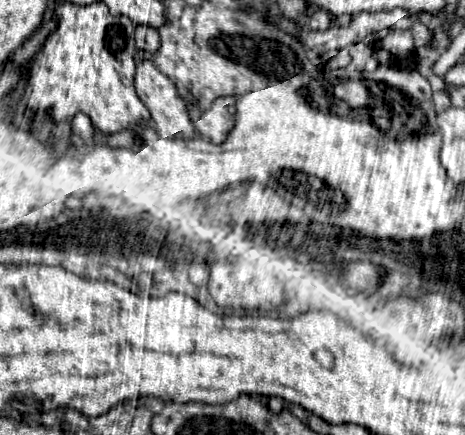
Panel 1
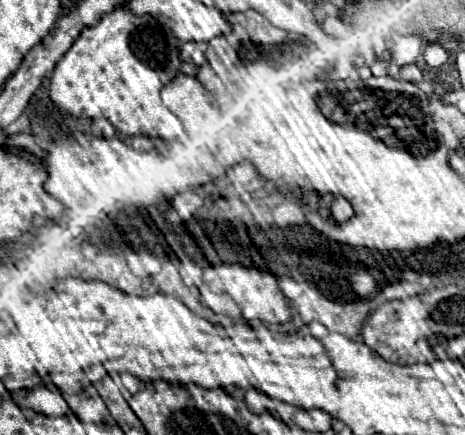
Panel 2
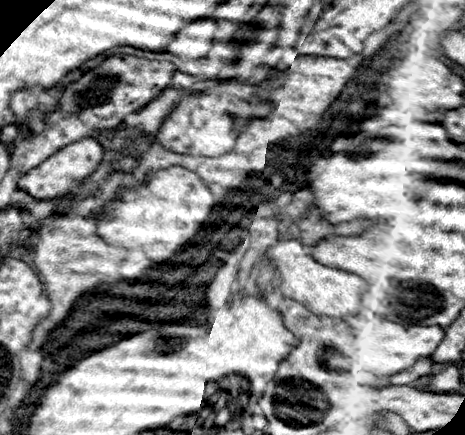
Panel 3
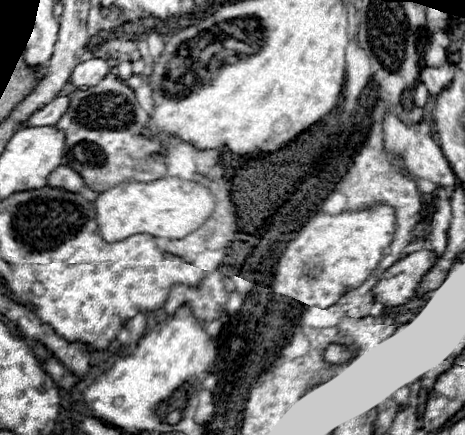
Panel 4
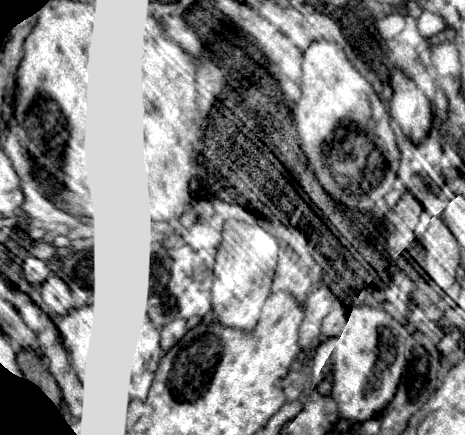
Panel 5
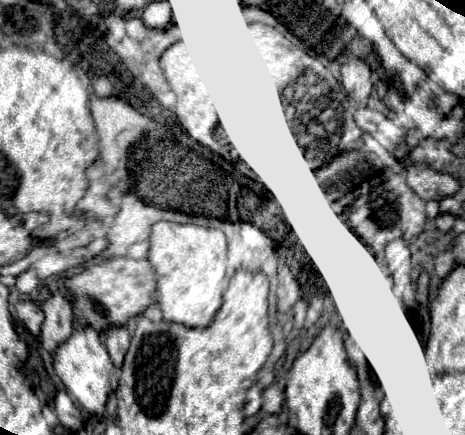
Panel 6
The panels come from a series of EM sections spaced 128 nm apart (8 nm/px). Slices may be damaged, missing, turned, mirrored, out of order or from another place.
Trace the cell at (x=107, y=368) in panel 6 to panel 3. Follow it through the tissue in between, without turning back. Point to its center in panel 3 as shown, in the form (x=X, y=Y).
(x=395, y=345)

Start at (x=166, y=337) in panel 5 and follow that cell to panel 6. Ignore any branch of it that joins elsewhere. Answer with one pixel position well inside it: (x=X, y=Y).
(x=117, y=341)

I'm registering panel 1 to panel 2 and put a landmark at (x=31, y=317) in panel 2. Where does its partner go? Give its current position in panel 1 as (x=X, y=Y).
(x=41, y=323)

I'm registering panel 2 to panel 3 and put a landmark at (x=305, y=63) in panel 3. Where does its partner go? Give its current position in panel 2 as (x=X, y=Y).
(x=70, y=292)

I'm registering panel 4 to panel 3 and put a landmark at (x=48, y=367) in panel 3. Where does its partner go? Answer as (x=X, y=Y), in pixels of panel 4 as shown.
(x=346, y=88)

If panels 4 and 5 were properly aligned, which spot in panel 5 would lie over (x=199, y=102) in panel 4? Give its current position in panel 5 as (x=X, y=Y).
(x=162, y=198)

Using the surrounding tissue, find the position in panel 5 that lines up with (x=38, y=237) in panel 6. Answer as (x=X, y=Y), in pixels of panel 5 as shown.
(x=79, y=203)

